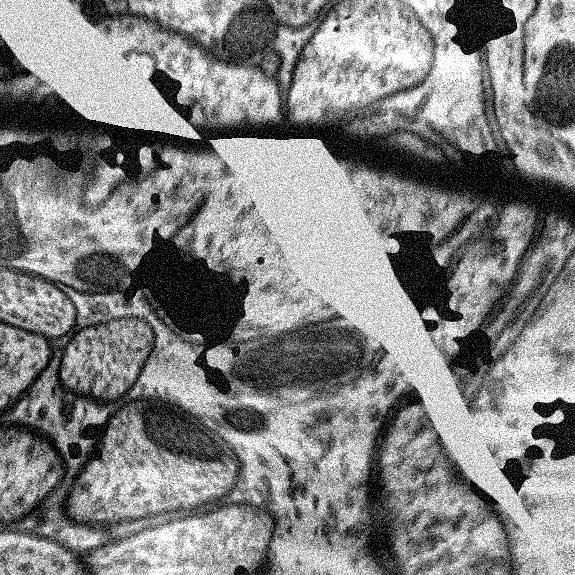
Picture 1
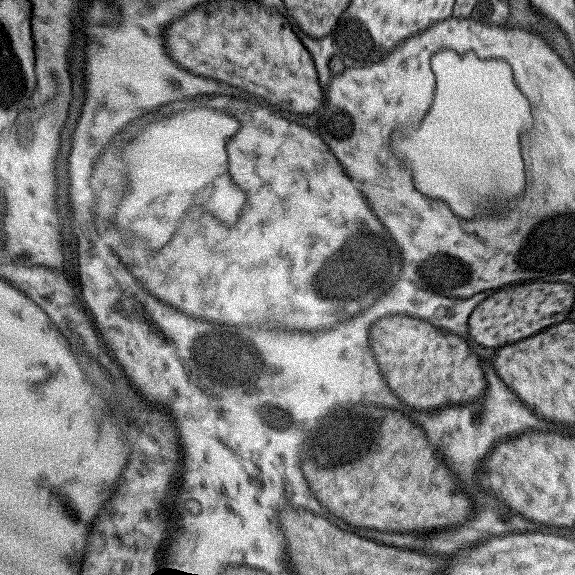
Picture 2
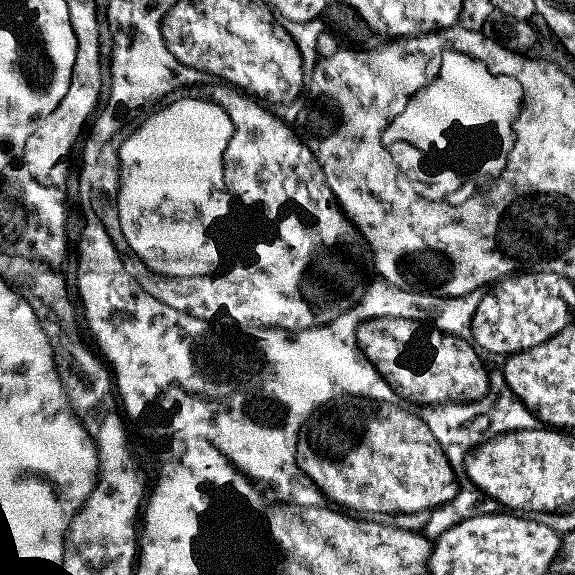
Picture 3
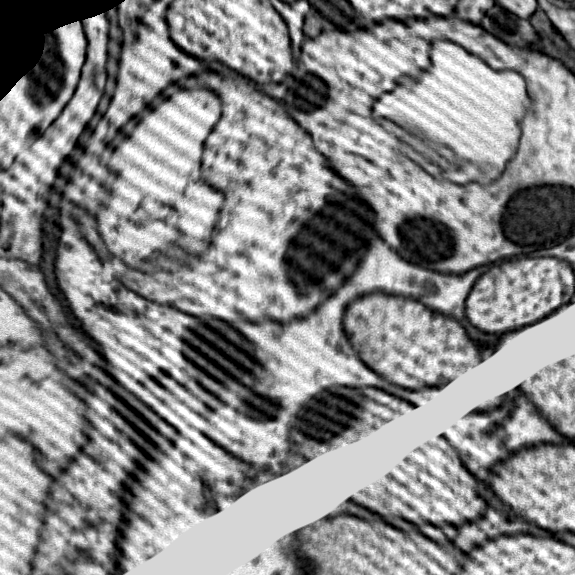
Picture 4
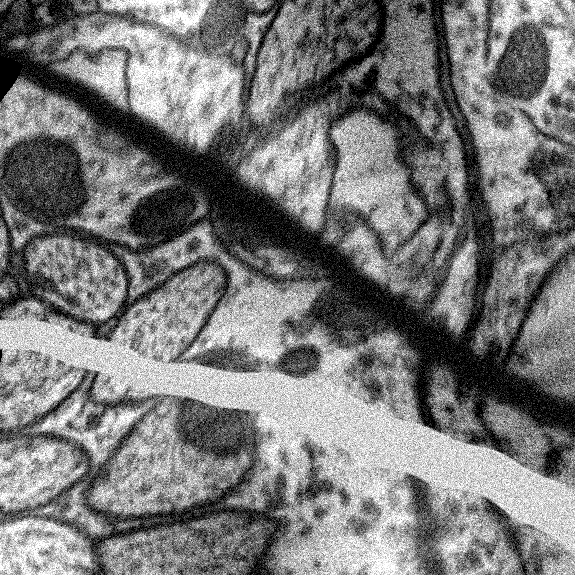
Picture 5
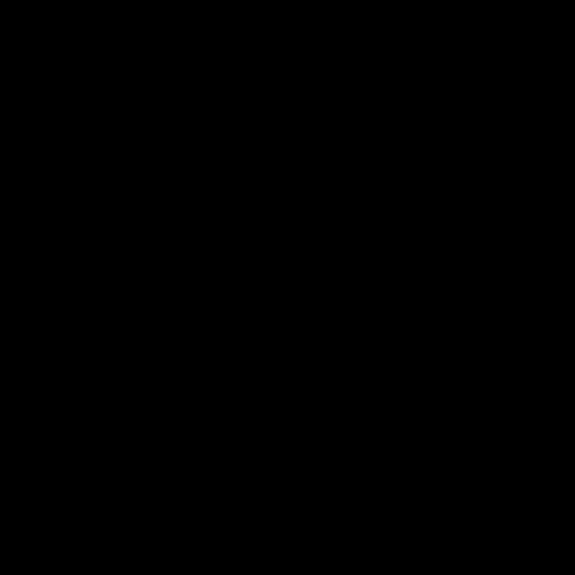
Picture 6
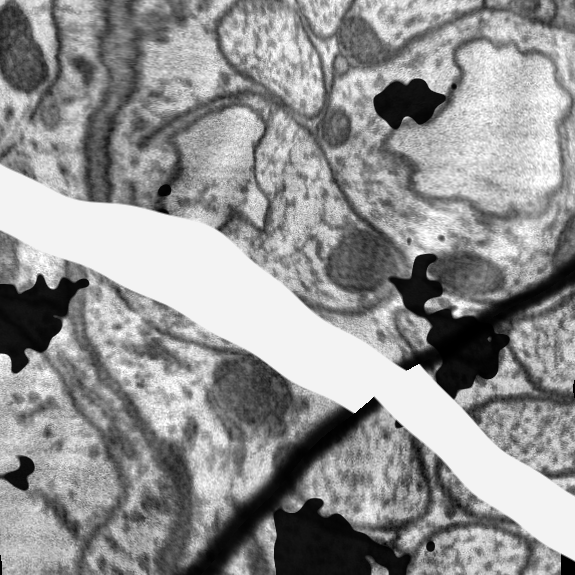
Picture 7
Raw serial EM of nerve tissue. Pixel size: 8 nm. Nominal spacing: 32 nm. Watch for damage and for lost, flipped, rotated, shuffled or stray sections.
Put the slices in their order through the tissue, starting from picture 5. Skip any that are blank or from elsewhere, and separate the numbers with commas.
5, 1, 2, 7, 4, 3

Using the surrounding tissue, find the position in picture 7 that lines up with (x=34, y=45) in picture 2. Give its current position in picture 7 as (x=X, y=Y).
(x=55, y=33)

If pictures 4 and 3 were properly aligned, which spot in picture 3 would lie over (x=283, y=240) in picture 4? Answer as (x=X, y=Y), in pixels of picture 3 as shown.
(x=300, y=269)

